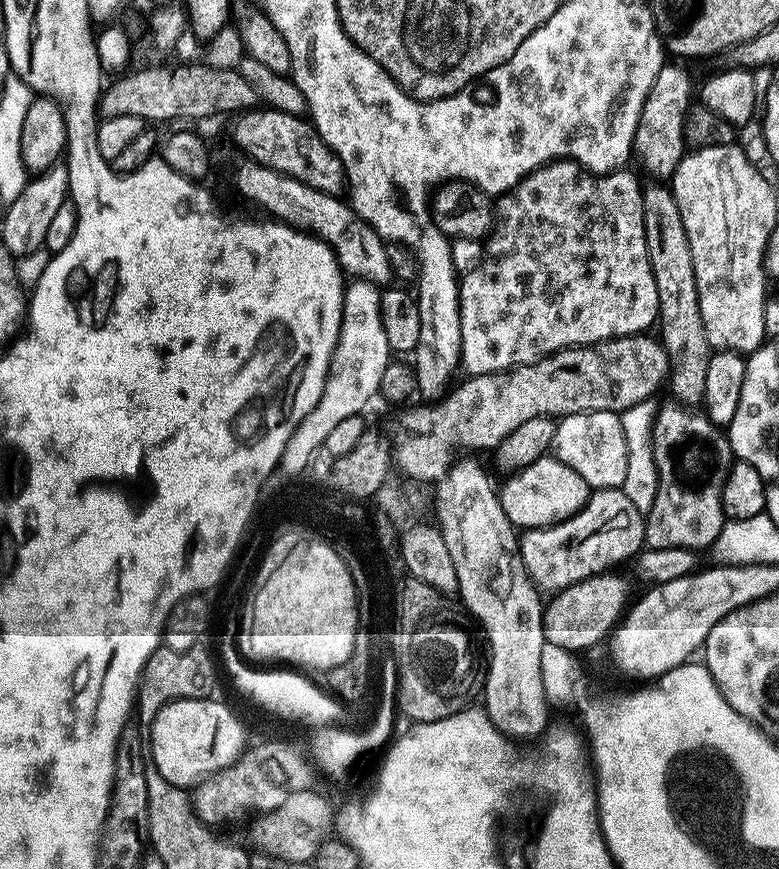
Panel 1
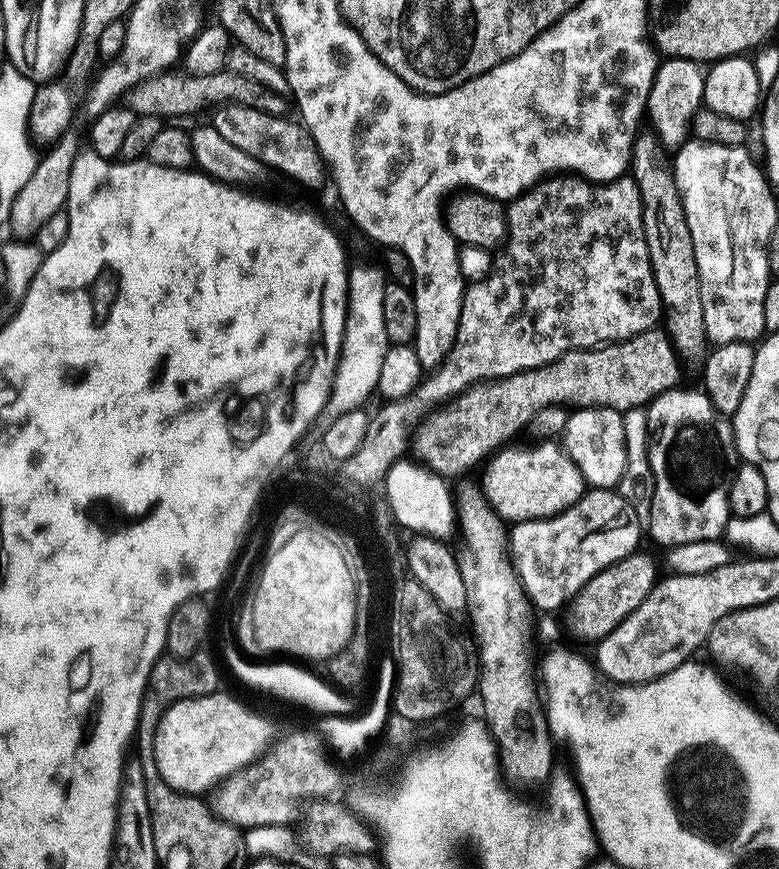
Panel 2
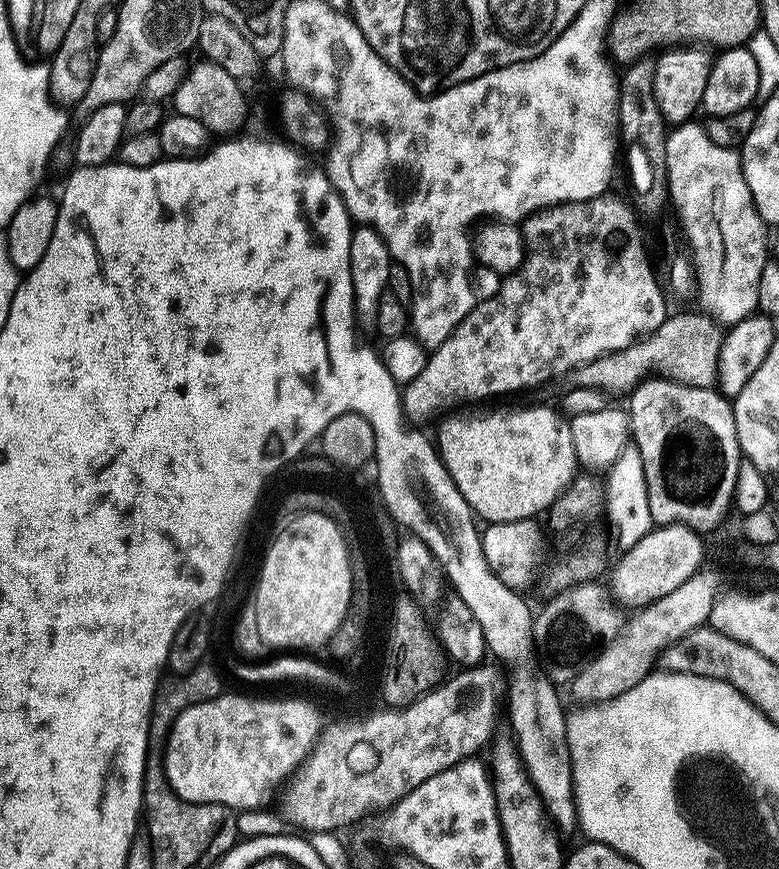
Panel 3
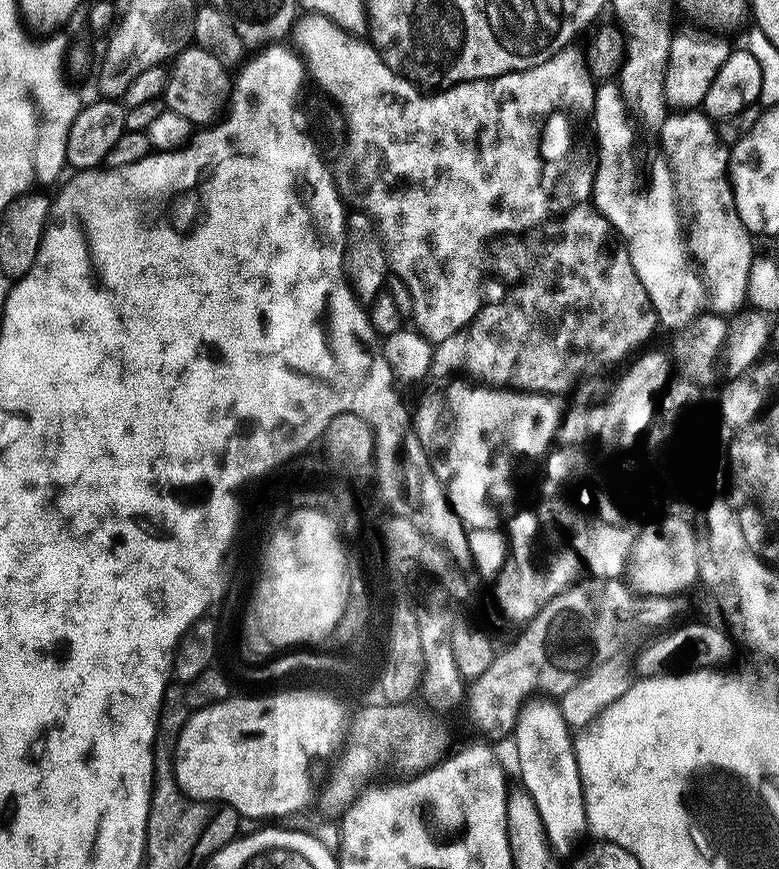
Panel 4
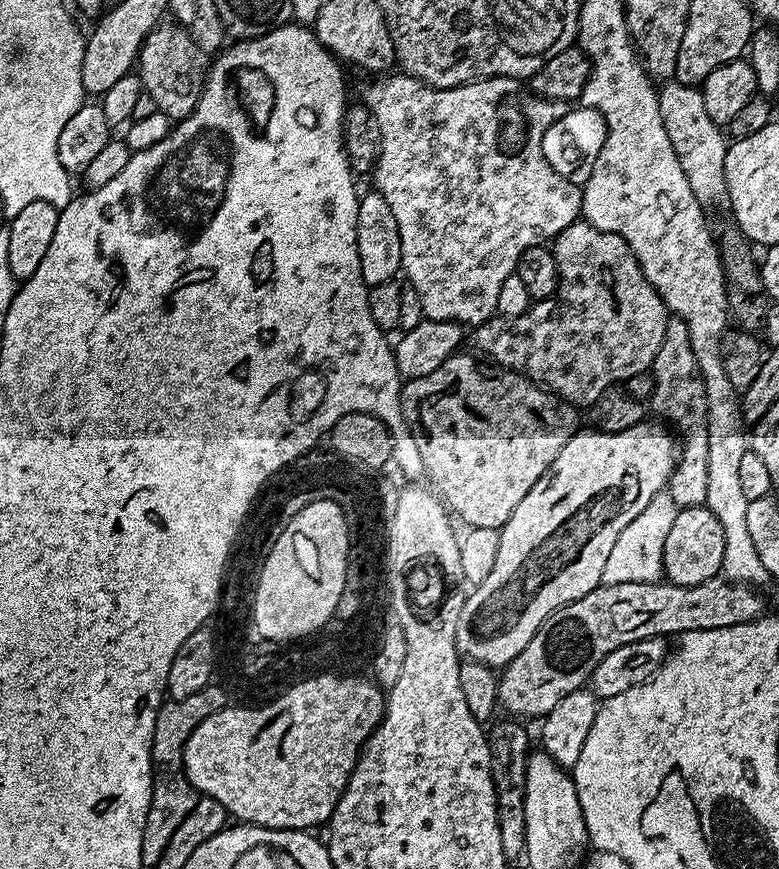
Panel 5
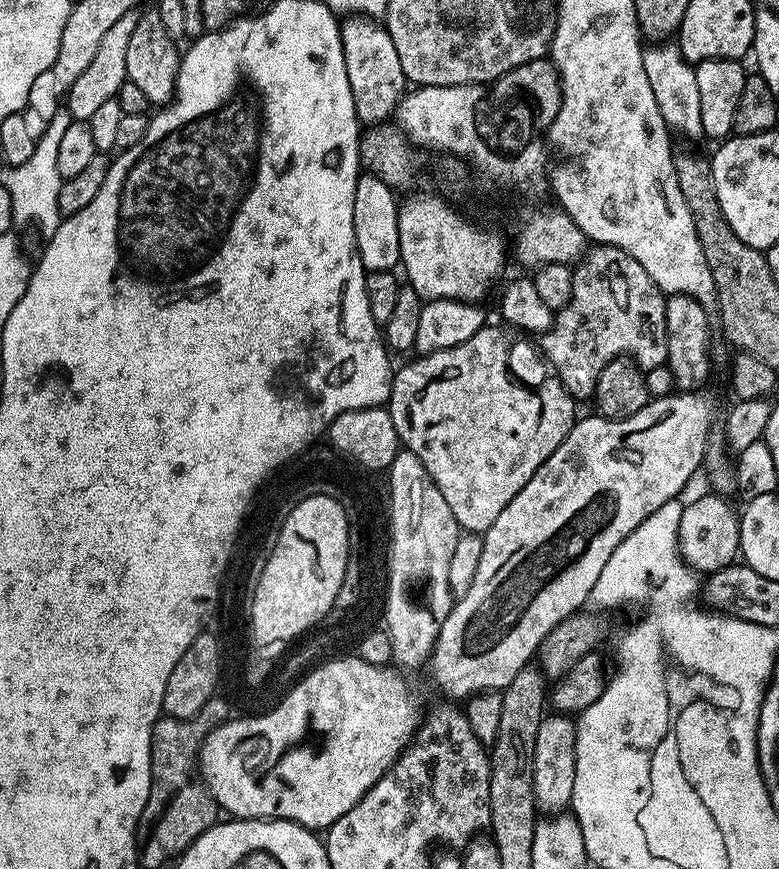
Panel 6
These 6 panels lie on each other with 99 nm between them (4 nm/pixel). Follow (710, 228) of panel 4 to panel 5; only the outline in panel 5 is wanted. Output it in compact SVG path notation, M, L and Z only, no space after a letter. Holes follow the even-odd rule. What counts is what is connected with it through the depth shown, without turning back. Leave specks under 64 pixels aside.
M668 82L659 89L658 99L666 135L670 138L670 146L674 146L674 154L678 158L678 166L682 166L682 174L686 174L686 182L690 182L694 198L701 206L723 205L728 195L728 187L724 181L726 136L721 125L715 124L710 114L706 114L703 91L691 84Z

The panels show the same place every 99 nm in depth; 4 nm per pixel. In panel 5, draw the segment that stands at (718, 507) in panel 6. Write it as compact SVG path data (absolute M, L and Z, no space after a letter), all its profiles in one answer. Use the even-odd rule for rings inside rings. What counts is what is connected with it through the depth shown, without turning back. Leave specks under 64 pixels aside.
M684 506L672 520L672 529L664 536L664 572L673 584L689 588L721 575L724 535L716 515L707 506Z

